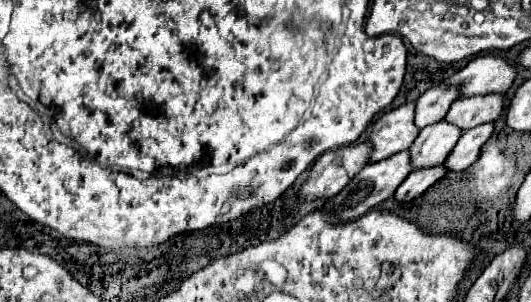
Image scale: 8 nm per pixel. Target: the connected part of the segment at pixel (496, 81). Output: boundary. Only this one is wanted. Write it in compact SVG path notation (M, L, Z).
M477 56L463 70L449 76L443 84L457 86L459 96L503 94L515 80L515 66L497 56Z

